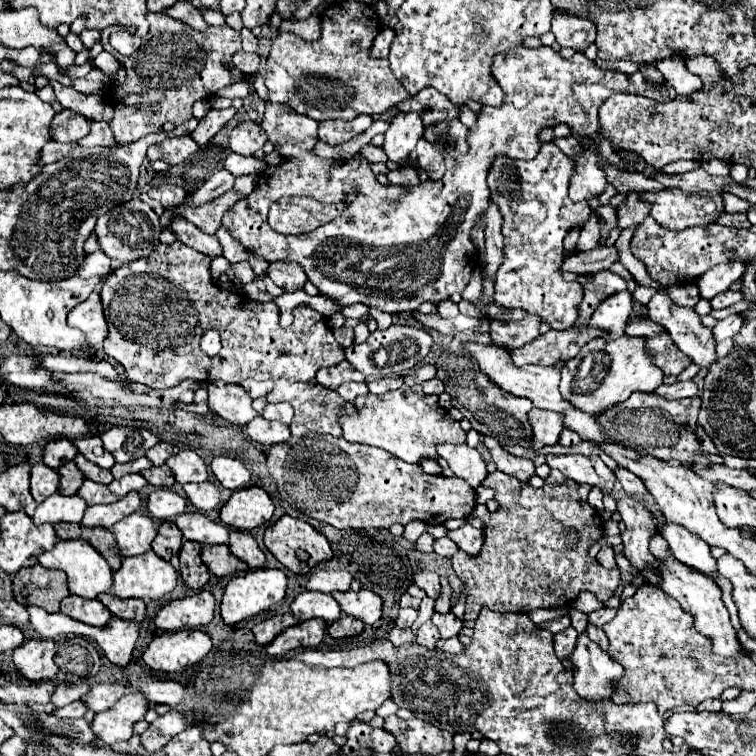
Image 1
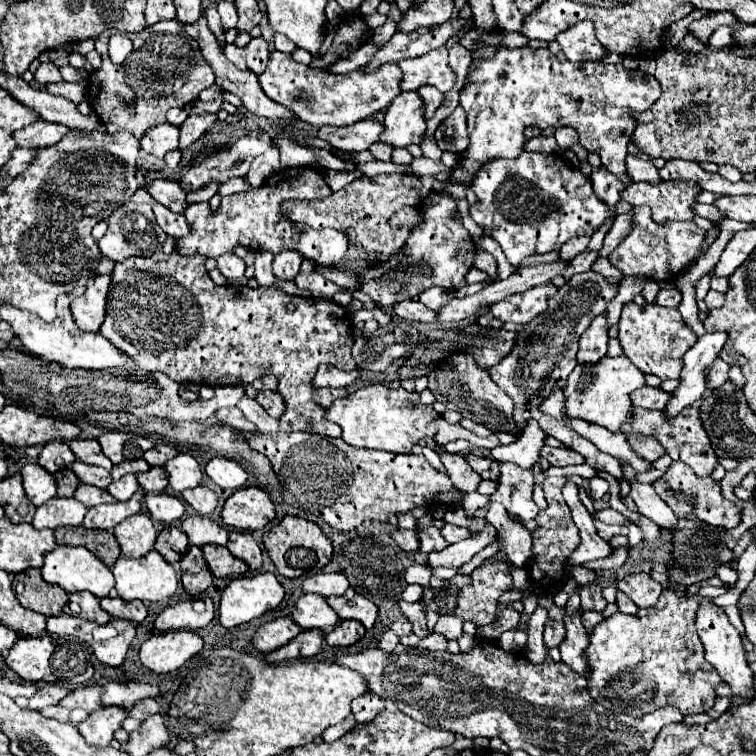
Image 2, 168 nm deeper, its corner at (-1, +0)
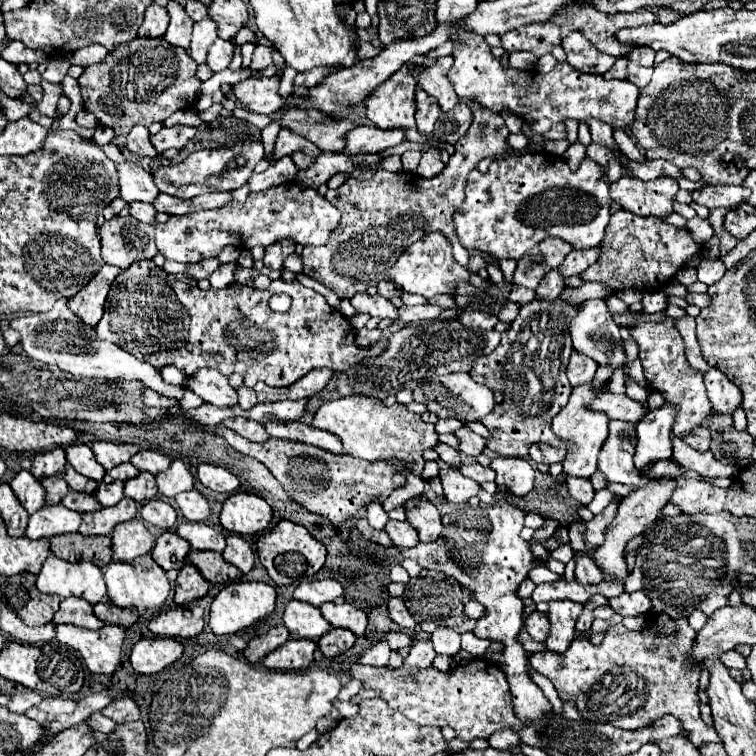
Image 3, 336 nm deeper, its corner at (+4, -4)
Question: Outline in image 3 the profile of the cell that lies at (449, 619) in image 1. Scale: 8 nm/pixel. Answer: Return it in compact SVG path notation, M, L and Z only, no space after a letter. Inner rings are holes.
M444 626L436 628L436 630L432 632L432 638L430 638L430 640L432 640L434 650L436 650L438 654L454 656L454 654L458 654L458 650L460 650L460 634L454 632L452 628L444 628Z

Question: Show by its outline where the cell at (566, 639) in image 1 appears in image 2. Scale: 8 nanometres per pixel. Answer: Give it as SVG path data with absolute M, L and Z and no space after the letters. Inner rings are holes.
M547 618L547 622L545 622L545 634L543 634L543 638L545 638L545 644L547 644L547 648L559 646L561 638L565 638L565 628L563 628L563 624L561 624L561 622L557 622L557 620L551 620L551 618Z

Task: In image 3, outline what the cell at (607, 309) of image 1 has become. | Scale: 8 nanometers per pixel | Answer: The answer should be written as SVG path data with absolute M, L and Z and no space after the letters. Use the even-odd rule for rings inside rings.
M572 352L566 374L568 374L568 380L572 386L580 386L580 384L586 384L594 378L596 368L598 366L596 366L596 362L592 362L592 358L588 358L586 354Z

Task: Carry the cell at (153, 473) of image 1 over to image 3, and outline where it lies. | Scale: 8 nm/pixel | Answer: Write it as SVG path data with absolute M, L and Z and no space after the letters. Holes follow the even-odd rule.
M140 472L136 478L126 482L124 494L136 502L148 502L150 498L154 498L158 494L158 486L156 486L156 478L154 474L148 472Z

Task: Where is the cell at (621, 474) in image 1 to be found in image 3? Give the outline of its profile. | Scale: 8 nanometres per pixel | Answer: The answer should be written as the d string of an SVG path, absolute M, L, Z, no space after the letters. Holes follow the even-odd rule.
M562 298L556 302L528 302L520 308L510 328L502 332L498 348L474 362L470 370L472 378L478 384L488 386L496 400L494 412L482 422L492 434L492 440L488 440L486 446L496 454L524 458L528 446L536 442L568 448L568 442L560 442L560 438L552 434L552 418L566 406L572 390L572 386L568 386L568 378L564 378L564 370L572 354L568 322L580 306L582 304L570 304Z

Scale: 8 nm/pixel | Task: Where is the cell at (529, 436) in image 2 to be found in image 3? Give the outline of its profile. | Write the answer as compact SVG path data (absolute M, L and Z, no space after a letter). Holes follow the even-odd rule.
M498 456L492 460L490 468L496 472L498 490L508 488L512 494L524 496L534 488L534 468L524 458Z

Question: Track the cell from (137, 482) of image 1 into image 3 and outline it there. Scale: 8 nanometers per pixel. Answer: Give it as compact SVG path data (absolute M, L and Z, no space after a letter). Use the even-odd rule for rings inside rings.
M100 482L96 490L96 498L102 506L114 506L124 498L124 482Z

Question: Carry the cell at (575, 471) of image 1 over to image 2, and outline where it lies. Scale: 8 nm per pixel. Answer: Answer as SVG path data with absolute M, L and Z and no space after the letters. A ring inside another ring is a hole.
M543 446L543 448L541 448L541 456L543 456L551 466L569 466L569 464L583 464L583 462L585 462L585 460L581 458L581 454L577 454L575 450L569 450L569 448Z

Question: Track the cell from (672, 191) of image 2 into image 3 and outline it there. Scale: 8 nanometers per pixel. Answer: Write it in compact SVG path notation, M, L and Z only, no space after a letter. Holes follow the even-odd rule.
M620 178L610 184L610 196L624 210L638 216L666 218L674 212L674 196L680 190L678 182L672 178L656 178L642 182L638 178Z

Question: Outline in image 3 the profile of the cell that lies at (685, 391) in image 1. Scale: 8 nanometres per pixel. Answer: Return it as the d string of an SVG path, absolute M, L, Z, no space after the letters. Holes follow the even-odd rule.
M610 392L600 394L590 408L606 412L610 420L622 420L632 424L638 424L640 418L644 418L648 412L640 400L632 400L626 394L610 394Z

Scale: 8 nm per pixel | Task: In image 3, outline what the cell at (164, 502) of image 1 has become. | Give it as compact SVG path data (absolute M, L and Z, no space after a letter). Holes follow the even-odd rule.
M152 498L148 500L142 510L140 510L142 518L162 530L170 530L176 526L176 520L178 520L178 514L174 510L174 506L162 498Z

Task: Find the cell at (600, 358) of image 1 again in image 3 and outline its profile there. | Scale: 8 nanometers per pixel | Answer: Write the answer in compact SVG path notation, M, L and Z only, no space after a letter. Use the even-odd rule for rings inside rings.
M594 382L572 388L568 404L564 406L564 410L558 416L554 416L554 422L552 422L554 434L562 440L572 440L578 446L576 450L568 450L568 456L563 462L563 470L566 472L566 476L592 476L596 472L598 452L600 452L600 446L604 446L604 442L608 438L608 422L610 422L610 418L606 414L600 414L600 412L588 408L588 404L594 398L598 398L600 392L608 392L606 382L602 384L602 388L596 388Z

